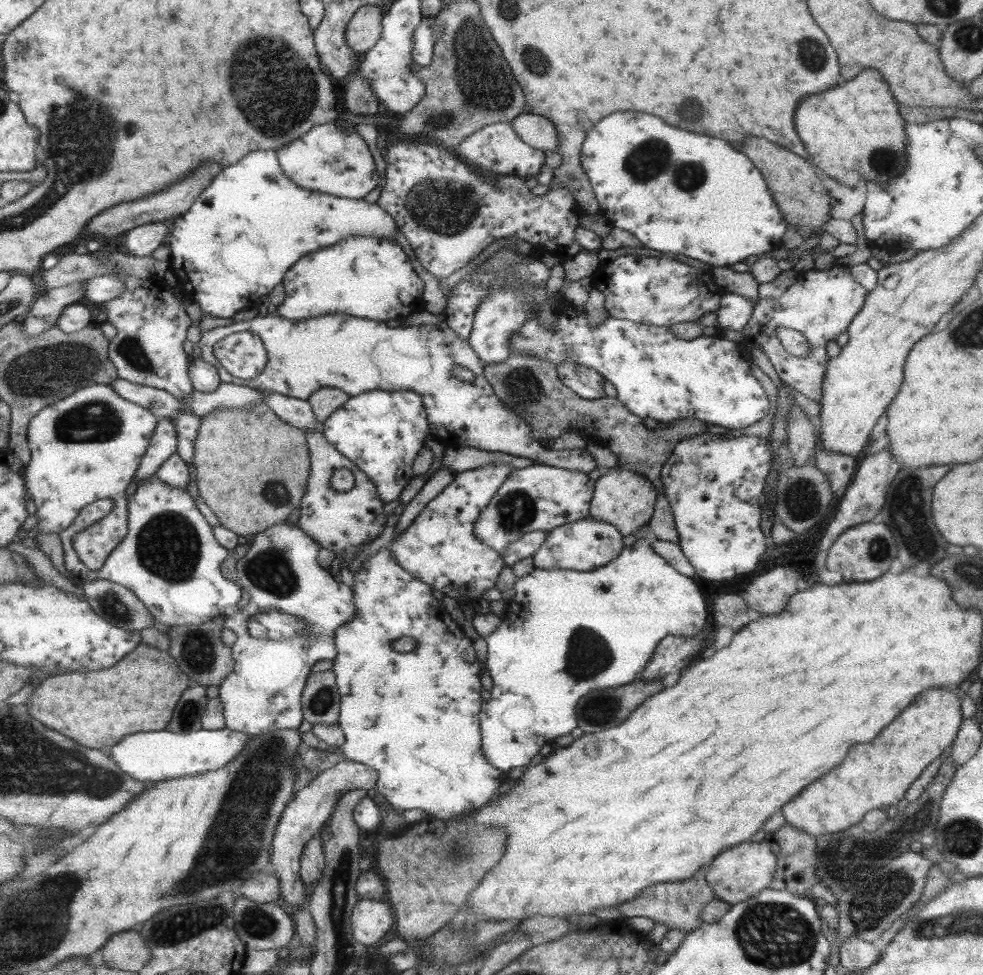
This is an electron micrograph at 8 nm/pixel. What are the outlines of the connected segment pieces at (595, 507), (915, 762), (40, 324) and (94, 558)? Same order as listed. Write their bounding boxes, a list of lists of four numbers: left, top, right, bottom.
[[589,467,657,536],[780,688,962,838],[21,280,88,336],[24,383,157,571]]

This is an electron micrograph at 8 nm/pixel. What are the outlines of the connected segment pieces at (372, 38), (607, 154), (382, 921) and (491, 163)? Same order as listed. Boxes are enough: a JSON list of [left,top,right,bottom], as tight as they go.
[[345,5,385,54],[579,112,788,267],[351,899,394,946],[453,121,545,178]]

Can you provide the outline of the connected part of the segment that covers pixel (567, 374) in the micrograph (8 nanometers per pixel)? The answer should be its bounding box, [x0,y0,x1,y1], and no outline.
[557,362,606,400]

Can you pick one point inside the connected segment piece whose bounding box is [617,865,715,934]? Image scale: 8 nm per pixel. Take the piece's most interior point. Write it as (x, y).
(679, 904)

